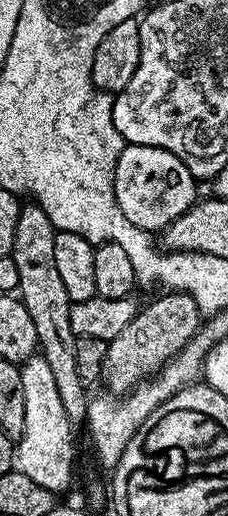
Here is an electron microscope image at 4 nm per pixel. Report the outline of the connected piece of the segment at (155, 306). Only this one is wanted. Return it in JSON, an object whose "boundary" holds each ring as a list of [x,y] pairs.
{"boundary":[[[161,292],[154,302],[142,305],[137,315],[108,343],[101,377],[108,393],[125,396],[137,389],[147,378],[152,378],[181,351],[201,328],[203,315],[199,304],[189,294]]]}

